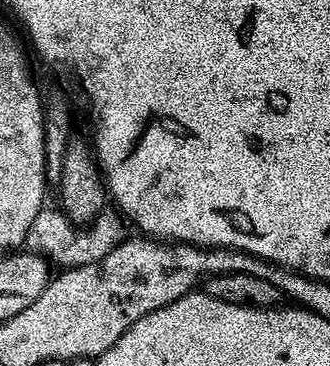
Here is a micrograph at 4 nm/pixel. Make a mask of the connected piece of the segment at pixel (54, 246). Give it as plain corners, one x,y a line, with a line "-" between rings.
43,206
36,214
26,235
25,247
30,250
37,249
51,265
59,264
57,266
59,269
65,270
80,264
96,262
100,258
104,258
104,254
111,252
117,244
121,244
123,240
127,239
127,225
117,211
104,210
95,218
94,223
77,228
68,219
65,212
57,207
54,208

